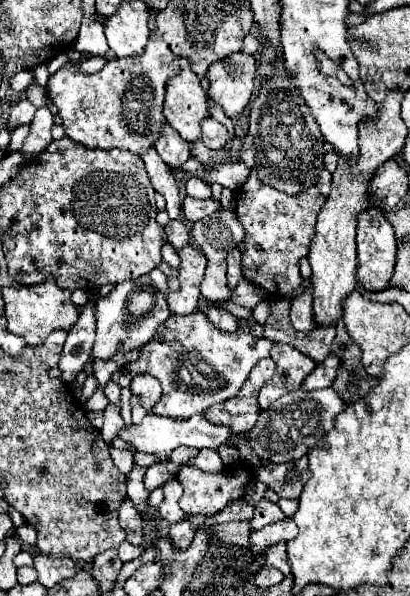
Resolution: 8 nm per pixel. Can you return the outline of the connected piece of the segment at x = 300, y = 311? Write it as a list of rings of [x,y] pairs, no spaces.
[[[306,289],[298,299],[292,301],[290,319],[296,331],[312,331],[316,327],[314,311],[312,311],[312,291]]]

